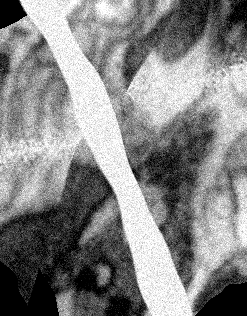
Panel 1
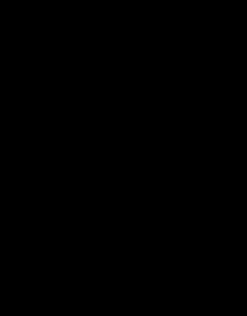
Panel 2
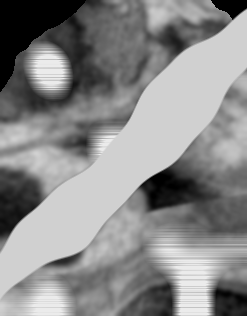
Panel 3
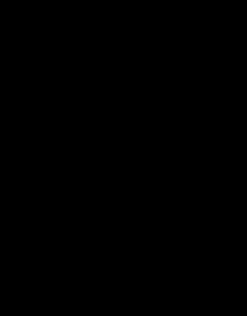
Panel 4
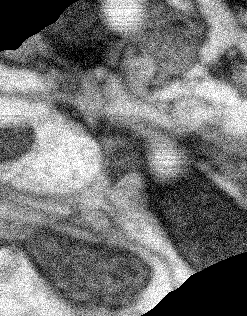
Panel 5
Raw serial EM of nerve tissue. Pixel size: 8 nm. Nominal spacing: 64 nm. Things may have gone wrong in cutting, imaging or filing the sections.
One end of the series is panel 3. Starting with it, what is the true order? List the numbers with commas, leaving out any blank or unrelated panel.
3, 5, 1

